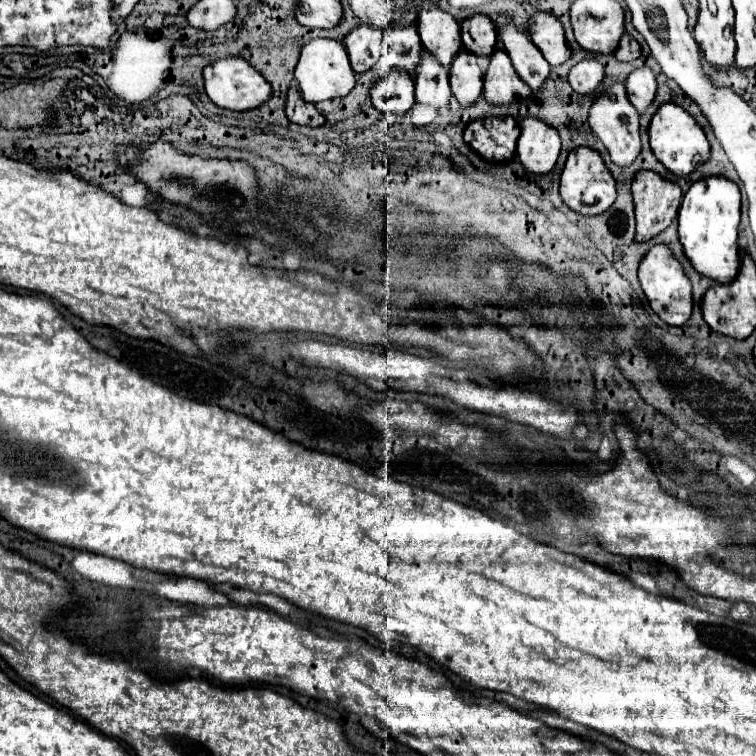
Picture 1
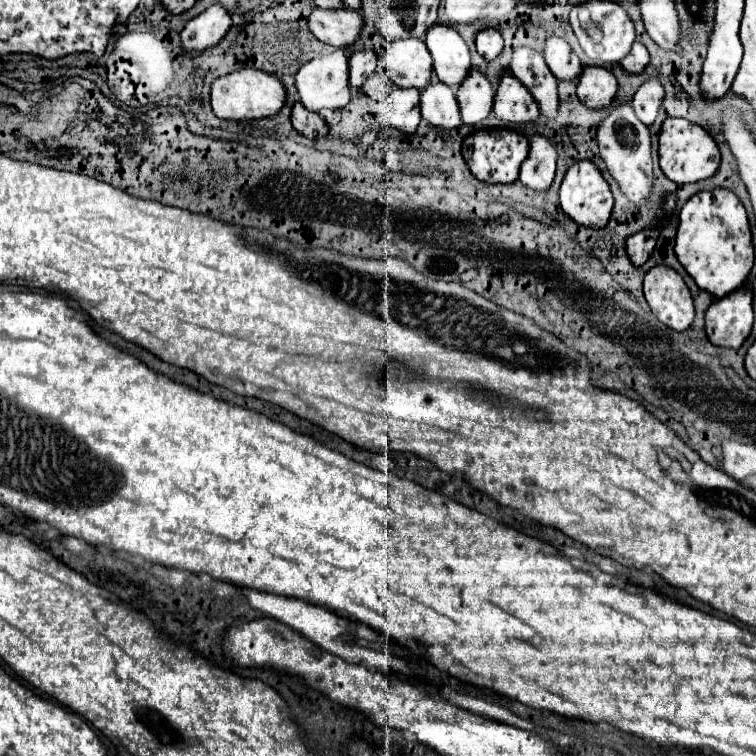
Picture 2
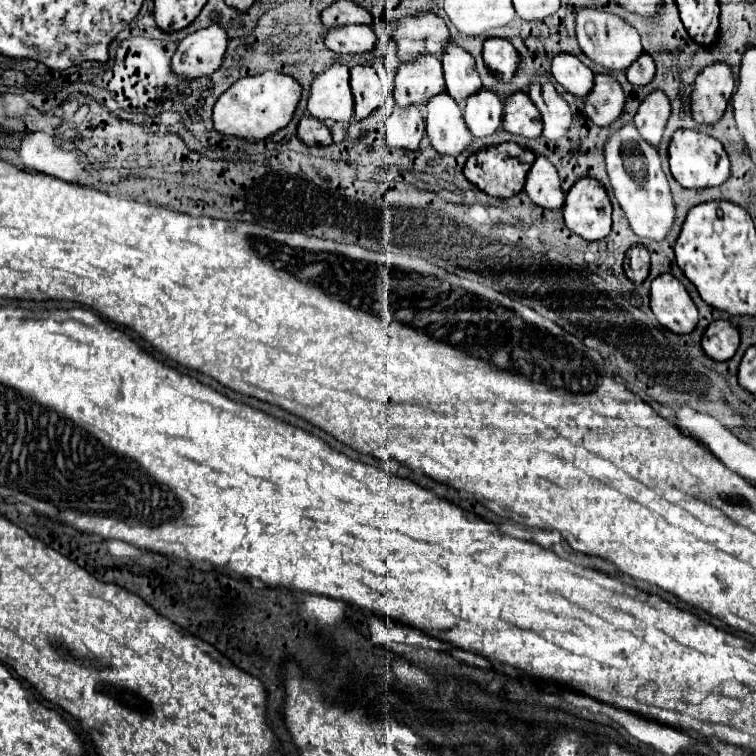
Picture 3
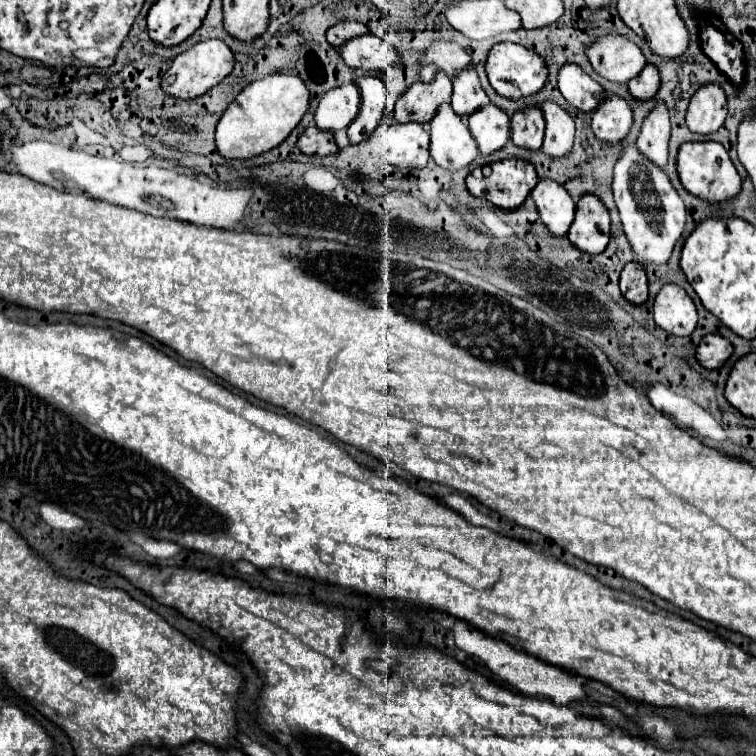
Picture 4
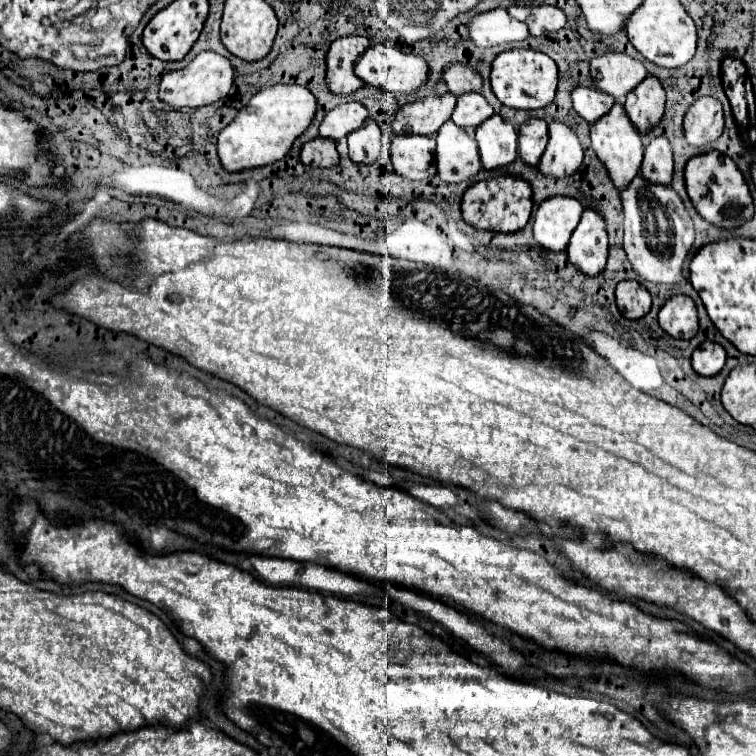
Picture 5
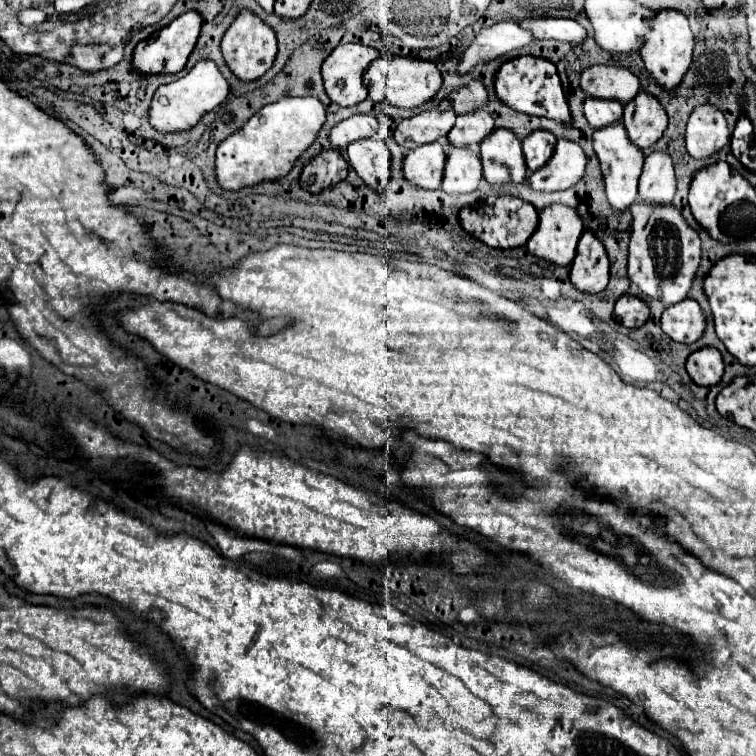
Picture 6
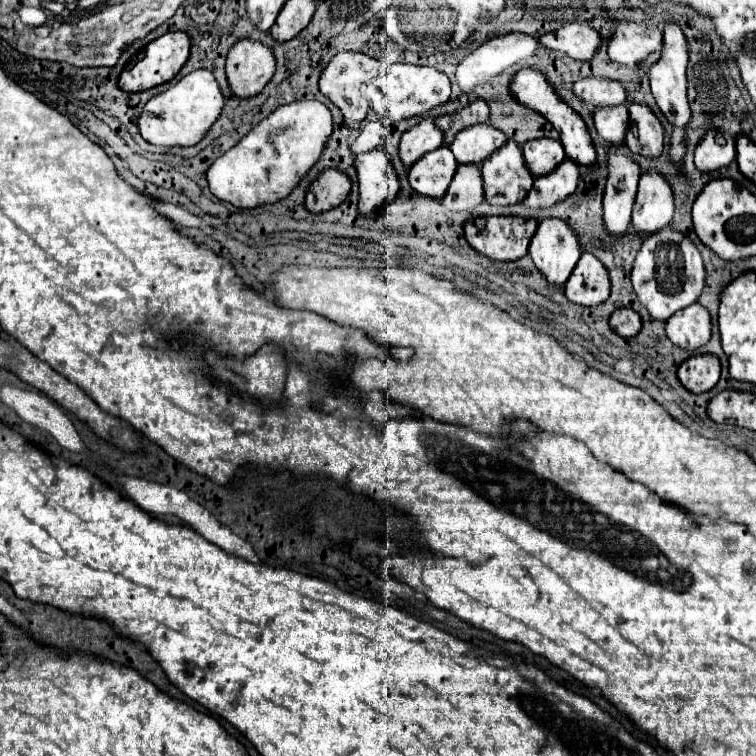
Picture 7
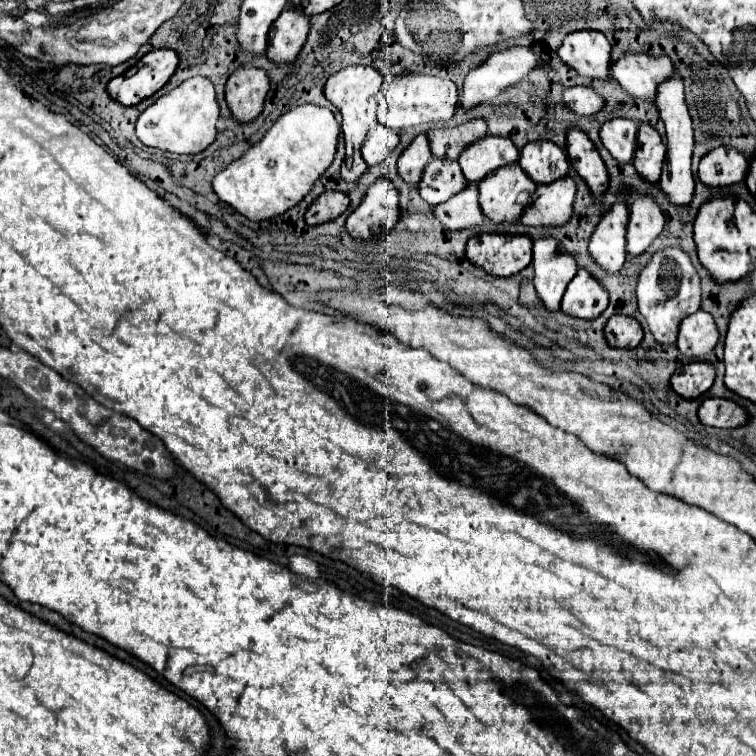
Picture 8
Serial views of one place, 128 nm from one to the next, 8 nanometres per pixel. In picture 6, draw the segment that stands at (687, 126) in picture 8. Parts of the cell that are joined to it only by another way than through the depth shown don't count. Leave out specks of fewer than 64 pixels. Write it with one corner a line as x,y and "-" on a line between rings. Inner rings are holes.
666,8
658,10
654,20
650,20
648,36
644,36
644,46
640,48
640,56
652,78
666,90
674,90
680,84
686,70
690,68
692,50
694,50
694,34
690,30
688,18
678,10
666,10

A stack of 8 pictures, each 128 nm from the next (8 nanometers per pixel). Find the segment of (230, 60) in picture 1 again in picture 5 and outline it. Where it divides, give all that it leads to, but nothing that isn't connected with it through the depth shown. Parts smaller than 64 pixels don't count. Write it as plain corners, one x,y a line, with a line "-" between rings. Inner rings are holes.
272,84
256,92
236,118
218,134
218,156
228,172
258,168
282,160
292,142
310,126
316,114
316,98
300,84

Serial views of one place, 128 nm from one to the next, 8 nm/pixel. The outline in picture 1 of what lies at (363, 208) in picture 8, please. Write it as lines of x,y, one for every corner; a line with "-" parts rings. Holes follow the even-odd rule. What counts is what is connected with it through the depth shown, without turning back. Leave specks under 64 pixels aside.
362,22
344,36
342,42
346,46
352,70
356,74
370,70
370,66
380,58
380,38
380,28
372,28
372,24

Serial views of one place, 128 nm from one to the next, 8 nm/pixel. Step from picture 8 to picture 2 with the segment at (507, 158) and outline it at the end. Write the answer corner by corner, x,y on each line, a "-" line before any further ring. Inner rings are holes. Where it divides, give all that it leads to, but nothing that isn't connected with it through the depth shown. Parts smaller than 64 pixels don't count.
436,22
426,34
426,46
432,54
432,68
440,82
448,86
462,84
470,70
470,56
466,56
466,42
448,24

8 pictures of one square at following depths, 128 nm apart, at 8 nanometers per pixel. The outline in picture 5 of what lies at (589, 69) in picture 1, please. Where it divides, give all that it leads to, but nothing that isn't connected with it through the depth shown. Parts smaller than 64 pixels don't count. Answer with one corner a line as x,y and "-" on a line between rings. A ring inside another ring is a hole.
616,102
612,106
612,112
608,112
608,116
602,116
600,120
596,120
596,124
592,124
592,148
598,154
598,158
604,162
612,182
618,188
624,188
638,174
644,146
640,142
640,132
636,132
636,126
628,120
622,104

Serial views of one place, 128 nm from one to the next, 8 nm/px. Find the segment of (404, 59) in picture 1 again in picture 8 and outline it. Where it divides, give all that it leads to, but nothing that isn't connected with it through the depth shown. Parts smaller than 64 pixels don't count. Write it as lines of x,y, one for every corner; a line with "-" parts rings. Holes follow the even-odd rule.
418,134
412,140
412,144
400,154
398,172
406,182
418,184
422,170
430,160
432,160
432,152
428,152
428,138
426,134

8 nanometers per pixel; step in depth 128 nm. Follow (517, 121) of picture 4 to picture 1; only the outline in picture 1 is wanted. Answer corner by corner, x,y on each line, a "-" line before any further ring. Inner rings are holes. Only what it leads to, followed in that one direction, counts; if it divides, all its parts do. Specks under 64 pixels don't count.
496,48
490,56
490,64
484,76
484,98
494,104
506,104
524,96
530,96
528,84
524,84
524,80
516,76
508,54

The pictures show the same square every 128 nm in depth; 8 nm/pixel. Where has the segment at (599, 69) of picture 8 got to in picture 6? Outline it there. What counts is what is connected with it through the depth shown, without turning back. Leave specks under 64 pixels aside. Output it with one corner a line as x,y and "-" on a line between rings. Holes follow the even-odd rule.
542,16
542,18
524,18
520,22
522,28
530,30
534,38
556,38
556,40
566,40
570,44
580,44
586,36
586,30
570,18
552,18
552,16

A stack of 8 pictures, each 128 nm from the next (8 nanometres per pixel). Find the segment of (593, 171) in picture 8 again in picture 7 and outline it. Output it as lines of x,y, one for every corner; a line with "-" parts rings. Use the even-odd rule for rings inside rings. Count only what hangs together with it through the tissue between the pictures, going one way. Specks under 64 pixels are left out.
522,68
518,70
512,80
510,80
510,94
514,96
514,100
534,112
538,112
540,116
544,116
554,128
556,132
560,134
562,138
562,146
566,150
566,156
578,164
584,164
584,166
592,166
596,162
596,152
594,152
594,146
592,146
592,140
590,140
590,134
584,126
584,120
572,112
572,108
568,108
558,96
556,96
556,90
552,88
552,82
548,80
546,74
542,74
538,68

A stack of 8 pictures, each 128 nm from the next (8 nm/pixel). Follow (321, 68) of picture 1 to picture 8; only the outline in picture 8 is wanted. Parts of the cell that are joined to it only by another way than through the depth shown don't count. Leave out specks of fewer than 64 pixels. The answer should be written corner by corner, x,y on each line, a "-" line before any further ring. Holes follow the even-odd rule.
376,124
368,132
368,136
362,144
362,156
368,166
380,164
396,148
396,144
398,144
398,134
390,128
384,128
382,124

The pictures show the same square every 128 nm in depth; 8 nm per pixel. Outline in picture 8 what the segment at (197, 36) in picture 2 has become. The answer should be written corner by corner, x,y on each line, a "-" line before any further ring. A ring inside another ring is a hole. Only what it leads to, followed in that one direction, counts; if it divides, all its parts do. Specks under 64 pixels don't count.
194,76
184,80
168,94
160,96
152,106
148,106
140,114
136,122
136,136
142,144
150,148
168,150
176,154
198,154
214,142
218,118
220,108
216,102
214,84
204,76

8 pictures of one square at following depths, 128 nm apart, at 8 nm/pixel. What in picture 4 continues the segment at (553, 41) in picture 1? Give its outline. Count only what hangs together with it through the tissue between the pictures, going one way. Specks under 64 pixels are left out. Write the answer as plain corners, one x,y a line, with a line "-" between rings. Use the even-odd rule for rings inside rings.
566,62
558,70
558,88
568,104
582,112
592,112
606,96
604,88
572,62

